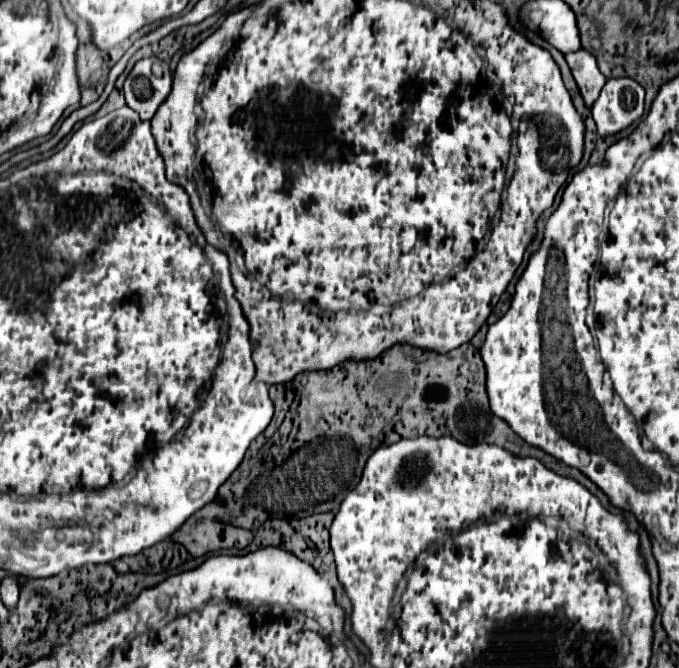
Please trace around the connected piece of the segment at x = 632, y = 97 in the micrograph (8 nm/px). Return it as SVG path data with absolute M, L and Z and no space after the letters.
M608 79L592 105L600 137L616 135L644 113L644 89L634 79Z

